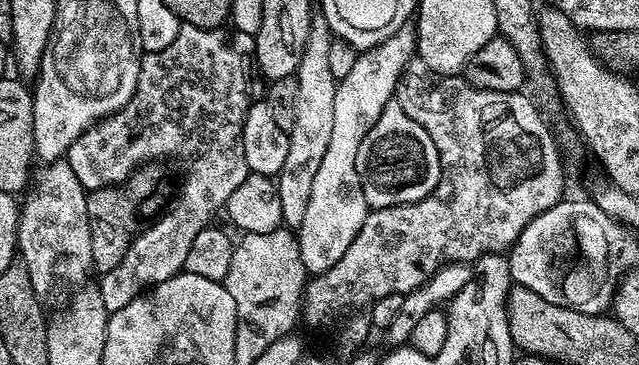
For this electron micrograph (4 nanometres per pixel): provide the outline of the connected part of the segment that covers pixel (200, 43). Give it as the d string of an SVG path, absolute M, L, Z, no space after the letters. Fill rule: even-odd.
M183 24L179 28L179 36L175 36L173 43L167 44L163 52L151 52L142 57L139 80L131 100L127 100L127 104L114 114L108 114L84 130L79 140L71 144L67 161L71 172L75 172L75 180L79 180L87 192L102 190L104 186L120 186L138 166L161 160L157 158L174 158L185 169L181 191L174 196L169 211L167 206L164 213L157 216L162 218L154 217L154 222L134 237L123 260L119 260L111 272L100 275L99 289L106 310L112 312L123 308L131 304L131 300L141 297L147 288L163 284L163 280L171 280L171 276L182 273L195 236L214 221L217 213L220 215L224 211L235 188L247 180L250 173L243 156L243 120L251 105L249 93L253 90L253 74L255 78L254 36L234 28L204 30Z

